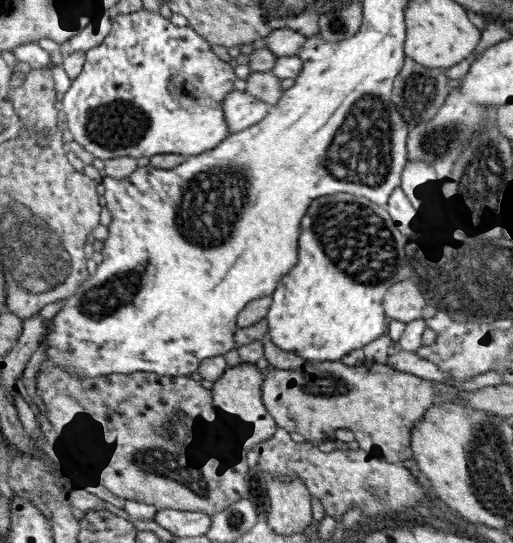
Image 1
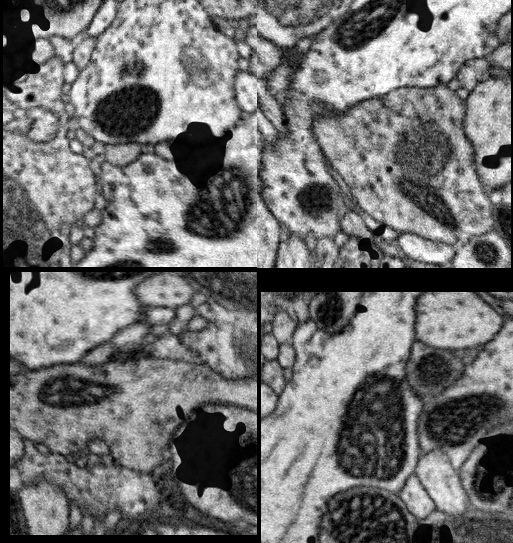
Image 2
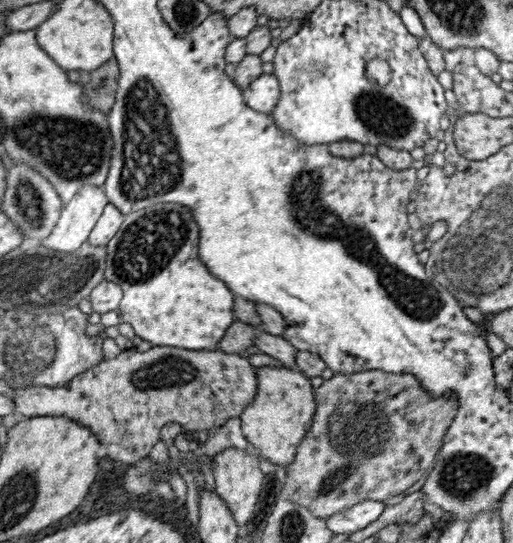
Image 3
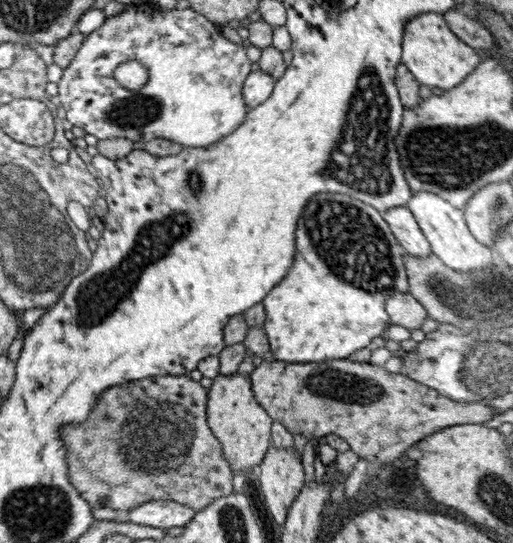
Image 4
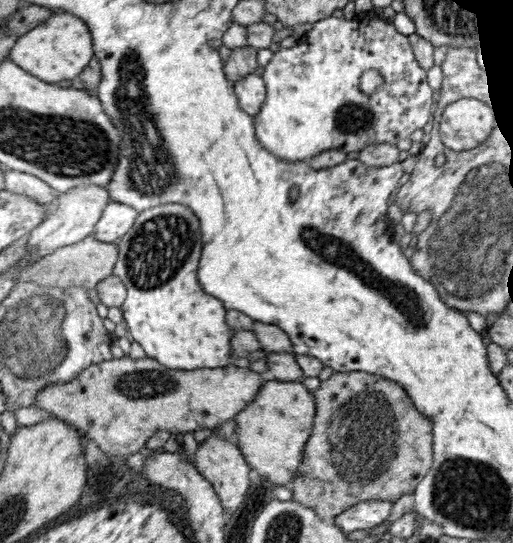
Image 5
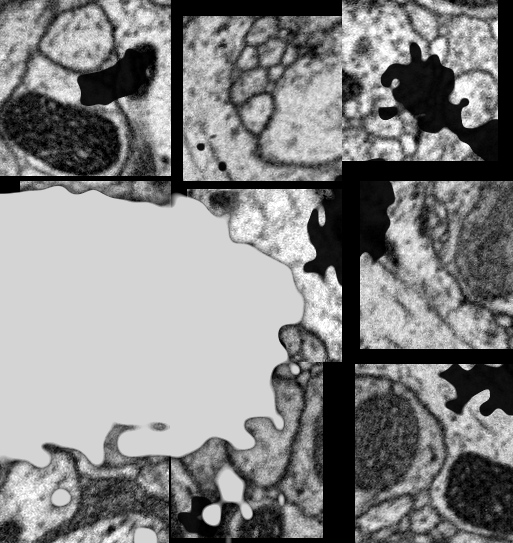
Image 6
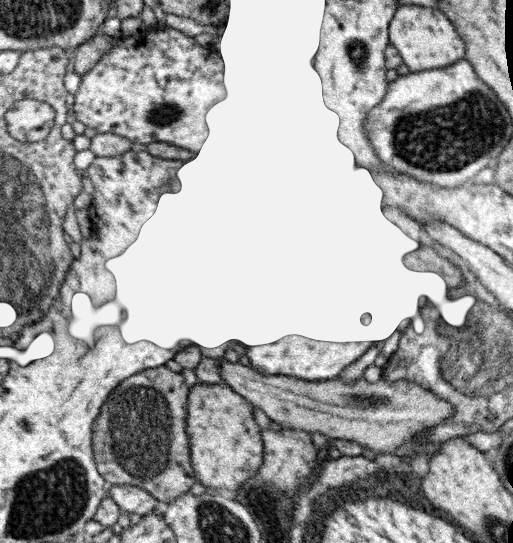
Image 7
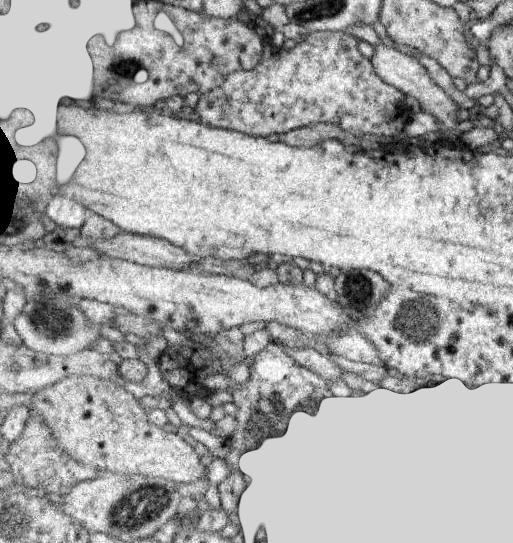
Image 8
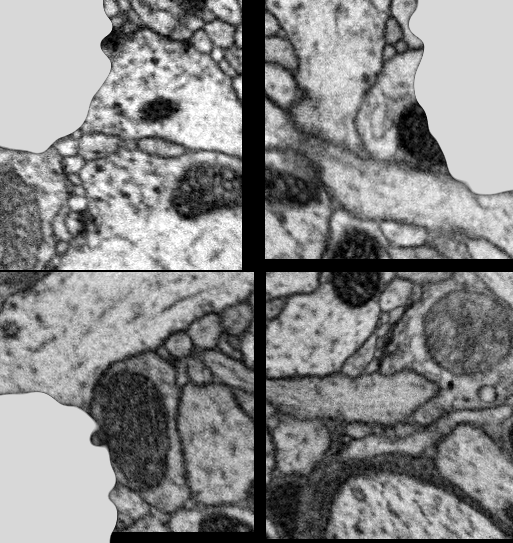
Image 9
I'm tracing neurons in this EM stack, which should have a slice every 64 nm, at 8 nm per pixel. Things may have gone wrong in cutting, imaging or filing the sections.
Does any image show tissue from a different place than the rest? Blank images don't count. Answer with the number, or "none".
8

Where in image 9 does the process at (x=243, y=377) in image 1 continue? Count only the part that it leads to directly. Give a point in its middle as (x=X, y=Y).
(x=221, y=451)

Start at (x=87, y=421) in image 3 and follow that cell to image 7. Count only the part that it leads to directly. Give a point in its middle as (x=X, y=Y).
(x=381, y=415)

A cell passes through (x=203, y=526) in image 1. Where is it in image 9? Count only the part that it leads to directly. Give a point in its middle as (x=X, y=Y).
(x=121, y=499)

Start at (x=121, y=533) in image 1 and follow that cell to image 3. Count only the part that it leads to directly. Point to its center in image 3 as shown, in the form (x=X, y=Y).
(x=420, y=540)

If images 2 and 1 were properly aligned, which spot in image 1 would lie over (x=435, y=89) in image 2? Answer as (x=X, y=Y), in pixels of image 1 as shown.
(x=176, y=379)

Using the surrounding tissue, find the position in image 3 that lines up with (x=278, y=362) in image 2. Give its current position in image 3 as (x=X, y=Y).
(x=243, y=58)

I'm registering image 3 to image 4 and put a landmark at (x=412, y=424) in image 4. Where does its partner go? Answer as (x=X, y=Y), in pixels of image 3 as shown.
(x=100, y=416)

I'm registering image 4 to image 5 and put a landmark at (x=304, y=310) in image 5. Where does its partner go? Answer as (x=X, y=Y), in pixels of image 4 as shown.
(x=200, y=310)

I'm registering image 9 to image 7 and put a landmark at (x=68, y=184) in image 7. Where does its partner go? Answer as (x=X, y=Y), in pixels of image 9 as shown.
(x=60, y=192)

